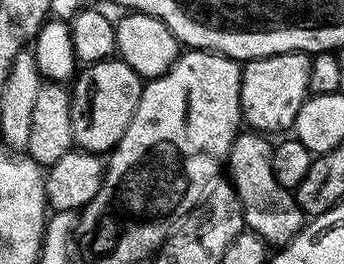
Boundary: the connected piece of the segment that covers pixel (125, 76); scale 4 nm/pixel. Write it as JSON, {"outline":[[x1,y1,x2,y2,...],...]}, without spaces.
{"outline":[[120,58,100,60,82,67,72,81,69,94,74,145,82,152,112,152,119,138,123,138,127,126,131,126,131,118,139,106,142,87,143,78]]}

